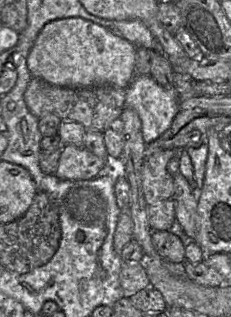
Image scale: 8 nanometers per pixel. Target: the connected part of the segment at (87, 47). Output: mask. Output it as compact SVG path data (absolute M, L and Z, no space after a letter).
M80 17L56 19L44 25L27 57L27 67L32 77L52 85L84 89L111 86L126 89L133 79L136 46L103 26Z

